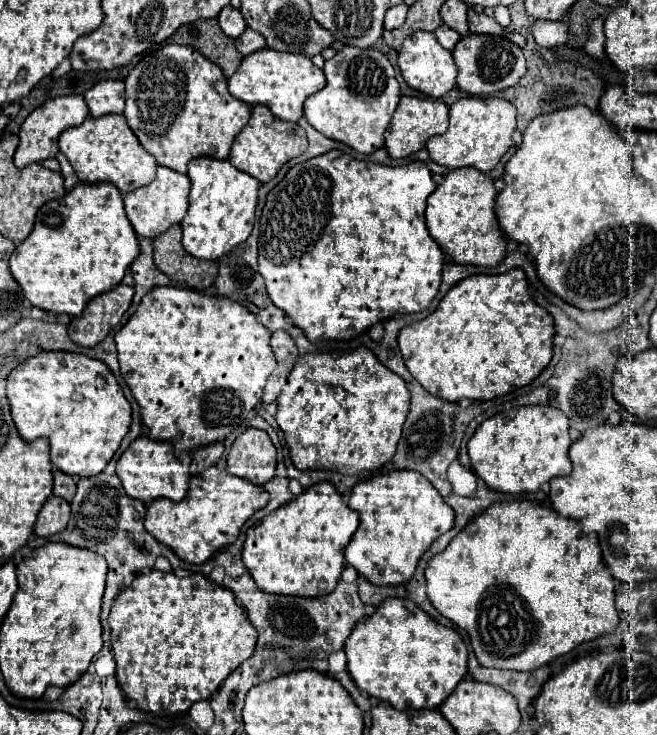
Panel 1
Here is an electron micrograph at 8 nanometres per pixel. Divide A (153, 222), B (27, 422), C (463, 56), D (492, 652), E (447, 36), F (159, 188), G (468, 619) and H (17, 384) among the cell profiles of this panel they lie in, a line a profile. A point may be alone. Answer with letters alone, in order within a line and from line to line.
A F
B H
C
D G
E

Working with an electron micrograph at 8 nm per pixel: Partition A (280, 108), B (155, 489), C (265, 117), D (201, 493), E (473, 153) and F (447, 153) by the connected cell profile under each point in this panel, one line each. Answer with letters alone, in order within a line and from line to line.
A
B
C
D
E F

